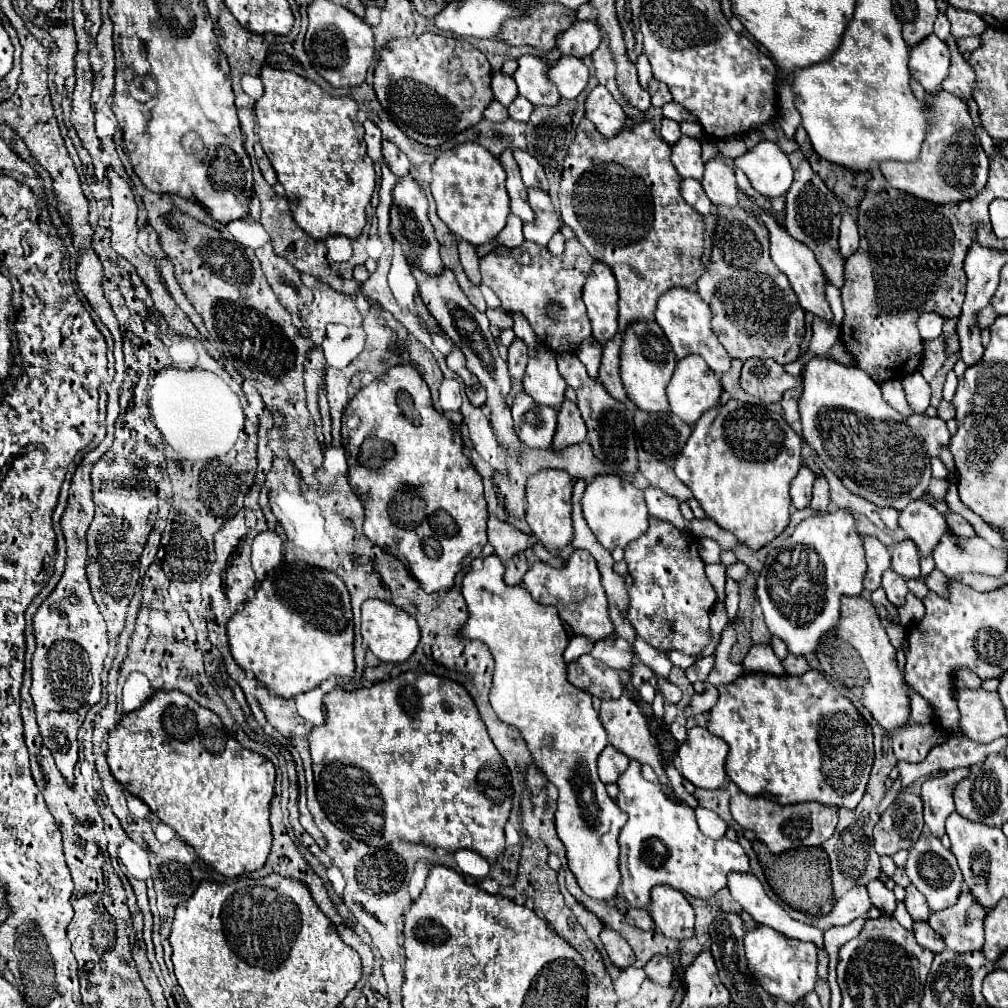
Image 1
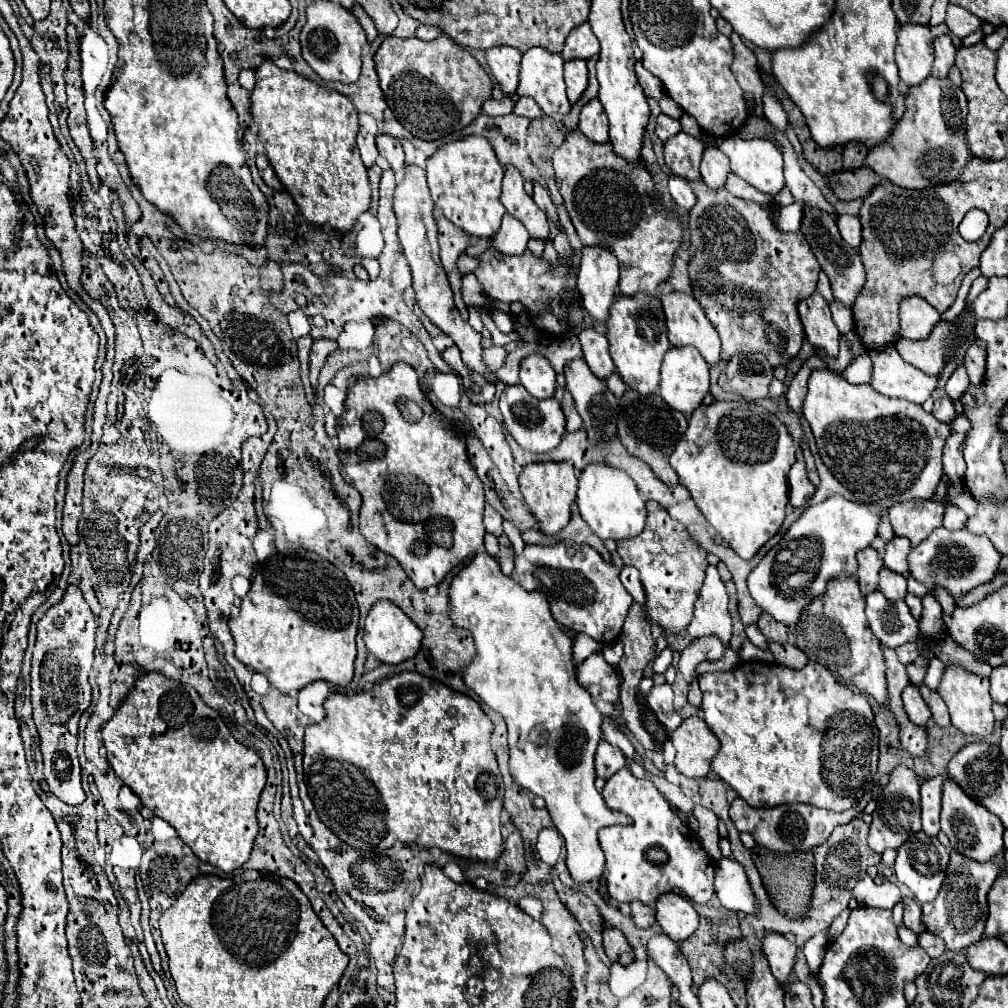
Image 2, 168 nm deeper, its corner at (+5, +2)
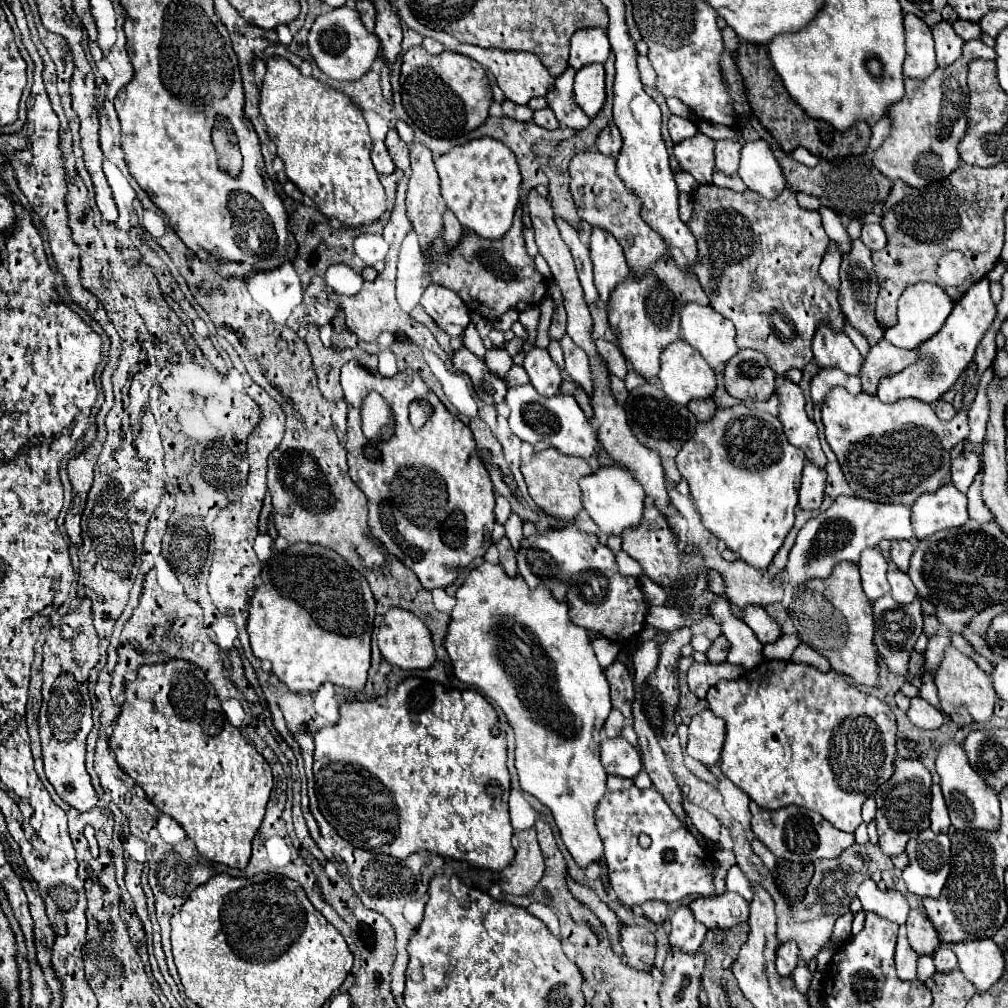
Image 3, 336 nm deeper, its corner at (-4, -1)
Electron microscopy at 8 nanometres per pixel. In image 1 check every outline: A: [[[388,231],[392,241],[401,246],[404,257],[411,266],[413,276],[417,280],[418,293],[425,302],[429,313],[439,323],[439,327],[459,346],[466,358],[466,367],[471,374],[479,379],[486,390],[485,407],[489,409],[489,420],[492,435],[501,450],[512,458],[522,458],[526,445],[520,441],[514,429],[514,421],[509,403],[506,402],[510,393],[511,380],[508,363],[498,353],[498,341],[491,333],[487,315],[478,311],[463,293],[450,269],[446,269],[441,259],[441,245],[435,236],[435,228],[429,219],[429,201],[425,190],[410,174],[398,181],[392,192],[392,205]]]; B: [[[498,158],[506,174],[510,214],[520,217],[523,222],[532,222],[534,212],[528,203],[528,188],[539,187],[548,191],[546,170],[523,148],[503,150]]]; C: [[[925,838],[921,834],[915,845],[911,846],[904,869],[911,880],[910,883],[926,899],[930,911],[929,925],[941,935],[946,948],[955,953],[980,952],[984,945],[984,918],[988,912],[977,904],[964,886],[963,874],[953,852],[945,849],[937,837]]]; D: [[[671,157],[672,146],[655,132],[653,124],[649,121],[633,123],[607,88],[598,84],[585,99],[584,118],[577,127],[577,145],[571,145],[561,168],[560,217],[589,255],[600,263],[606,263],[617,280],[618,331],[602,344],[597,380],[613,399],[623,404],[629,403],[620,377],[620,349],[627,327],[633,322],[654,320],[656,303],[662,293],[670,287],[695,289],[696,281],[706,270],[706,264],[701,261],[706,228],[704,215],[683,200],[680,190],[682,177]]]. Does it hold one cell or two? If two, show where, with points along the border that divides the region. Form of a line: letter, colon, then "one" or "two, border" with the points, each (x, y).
A: two, border (411, 266), (414, 266), (429, 277), (440, 274), (445, 268)
B: two, border (512, 150), (512, 157), (518, 164), (519, 174), (527, 188)
C: two, border (964, 886), (953, 905), (930, 912)
D: two, border (584, 118), (587, 118), (600, 132), (609, 137), (633, 123)

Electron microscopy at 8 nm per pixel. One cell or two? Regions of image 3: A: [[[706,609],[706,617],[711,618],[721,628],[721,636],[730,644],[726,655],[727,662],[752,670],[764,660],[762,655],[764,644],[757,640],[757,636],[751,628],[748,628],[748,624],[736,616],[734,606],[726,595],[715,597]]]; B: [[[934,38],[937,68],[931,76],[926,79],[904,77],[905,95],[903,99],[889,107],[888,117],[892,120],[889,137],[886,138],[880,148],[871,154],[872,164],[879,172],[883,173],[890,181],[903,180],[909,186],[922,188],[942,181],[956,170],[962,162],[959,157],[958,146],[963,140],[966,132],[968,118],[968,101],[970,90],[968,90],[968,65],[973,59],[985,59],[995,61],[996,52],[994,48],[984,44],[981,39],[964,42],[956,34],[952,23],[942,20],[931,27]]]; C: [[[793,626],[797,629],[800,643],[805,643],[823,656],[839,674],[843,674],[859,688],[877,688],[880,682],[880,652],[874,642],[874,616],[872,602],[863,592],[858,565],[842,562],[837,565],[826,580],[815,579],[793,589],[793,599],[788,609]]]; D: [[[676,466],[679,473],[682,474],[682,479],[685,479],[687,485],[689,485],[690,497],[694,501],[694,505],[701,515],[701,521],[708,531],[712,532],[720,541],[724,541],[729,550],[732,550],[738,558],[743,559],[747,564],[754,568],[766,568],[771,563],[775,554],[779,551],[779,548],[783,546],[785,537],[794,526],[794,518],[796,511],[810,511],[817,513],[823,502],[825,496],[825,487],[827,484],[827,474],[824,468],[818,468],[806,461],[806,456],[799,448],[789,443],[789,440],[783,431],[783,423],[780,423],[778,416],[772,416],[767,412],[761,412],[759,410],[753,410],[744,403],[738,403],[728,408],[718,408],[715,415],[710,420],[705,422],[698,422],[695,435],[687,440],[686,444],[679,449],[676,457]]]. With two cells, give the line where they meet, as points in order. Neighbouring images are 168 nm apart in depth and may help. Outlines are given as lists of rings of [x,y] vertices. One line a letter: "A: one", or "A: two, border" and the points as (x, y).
A: one
B: two, border (964, 42), (961, 55), (953, 63), (944, 67), (938, 67)
C: one
D: two, border (806, 461), (801, 471), (797, 490), (798, 507)

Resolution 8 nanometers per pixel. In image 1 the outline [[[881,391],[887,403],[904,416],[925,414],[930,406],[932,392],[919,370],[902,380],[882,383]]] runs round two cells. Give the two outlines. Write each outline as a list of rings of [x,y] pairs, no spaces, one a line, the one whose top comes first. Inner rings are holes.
[[[919,370],[907,378],[901,380],[904,391],[906,391],[907,401],[913,409],[914,414],[925,414],[925,410],[930,406],[932,396],[928,381],[925,381]]]
[[[891,379],[890,382],[882,383],[881,391],[884,399],[894,409],[899,411],[901,415],[914,415],[913,409],[907,401],[906,391],[904,391],[903,384],[899,379]]]

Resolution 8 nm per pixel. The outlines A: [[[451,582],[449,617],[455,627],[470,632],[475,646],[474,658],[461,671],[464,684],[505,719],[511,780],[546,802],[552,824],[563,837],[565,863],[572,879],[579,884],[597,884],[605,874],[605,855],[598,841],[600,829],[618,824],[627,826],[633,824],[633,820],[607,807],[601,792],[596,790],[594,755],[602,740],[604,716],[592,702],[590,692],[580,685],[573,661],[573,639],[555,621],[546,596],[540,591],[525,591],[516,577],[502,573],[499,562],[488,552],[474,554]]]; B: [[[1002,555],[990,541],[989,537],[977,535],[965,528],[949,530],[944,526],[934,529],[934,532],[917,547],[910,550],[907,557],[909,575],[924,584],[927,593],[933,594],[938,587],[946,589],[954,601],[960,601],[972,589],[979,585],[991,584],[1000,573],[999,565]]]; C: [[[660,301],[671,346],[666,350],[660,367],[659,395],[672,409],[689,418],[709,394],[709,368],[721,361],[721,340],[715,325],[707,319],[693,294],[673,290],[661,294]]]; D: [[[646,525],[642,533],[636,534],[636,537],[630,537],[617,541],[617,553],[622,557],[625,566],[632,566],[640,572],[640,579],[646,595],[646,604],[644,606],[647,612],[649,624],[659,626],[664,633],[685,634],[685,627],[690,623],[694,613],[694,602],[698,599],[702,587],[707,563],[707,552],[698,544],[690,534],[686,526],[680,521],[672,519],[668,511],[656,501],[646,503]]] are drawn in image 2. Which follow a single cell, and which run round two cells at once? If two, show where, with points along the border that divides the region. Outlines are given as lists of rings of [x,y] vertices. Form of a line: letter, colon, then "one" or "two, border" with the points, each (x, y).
A: one
B: one
C: two, border (671, 346), (693, 346), (710, 366)
D: one

